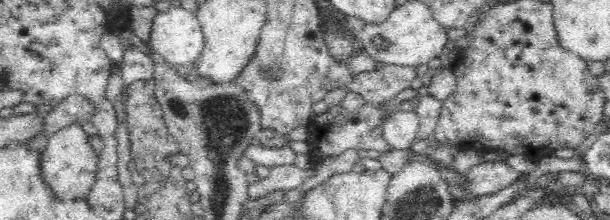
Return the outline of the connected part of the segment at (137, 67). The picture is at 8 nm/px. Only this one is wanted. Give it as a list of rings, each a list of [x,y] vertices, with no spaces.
[[[124,40],[120,43],[123,48],[123,62],[119,66],[122,70],[124,89],[127,90],[129,85],[138,80],[154,81],[156,64],[151,55],[138,50],[135,46],[130,46]]]

